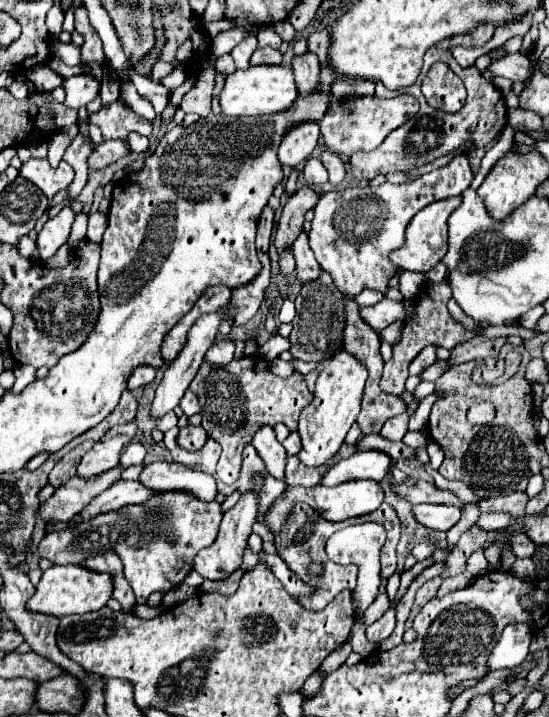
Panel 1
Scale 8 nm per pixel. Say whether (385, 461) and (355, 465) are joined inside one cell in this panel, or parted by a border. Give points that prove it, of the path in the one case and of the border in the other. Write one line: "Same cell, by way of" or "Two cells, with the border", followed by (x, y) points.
Same cell, by way of (370, 462)

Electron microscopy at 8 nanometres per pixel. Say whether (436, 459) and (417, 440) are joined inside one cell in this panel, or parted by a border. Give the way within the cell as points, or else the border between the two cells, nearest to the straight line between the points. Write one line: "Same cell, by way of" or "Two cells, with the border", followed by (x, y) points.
Two cells, with the border (430, 463), (429, 453), (427, 453), (427, 447), (431, 439)

